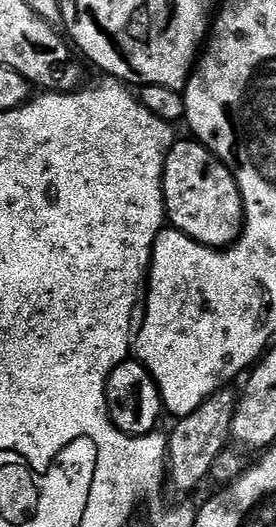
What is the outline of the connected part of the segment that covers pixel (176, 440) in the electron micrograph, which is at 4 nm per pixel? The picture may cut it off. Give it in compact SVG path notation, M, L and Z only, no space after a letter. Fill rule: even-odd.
M231 388L217 390L203 401L201 408L189 412L189 416L174 423L176 426L167 438L167 478L169 486L177 493L187 494L211 478L211 469L217 456L221 456L232 441L231 429L236 405L236 391L231 391Z

